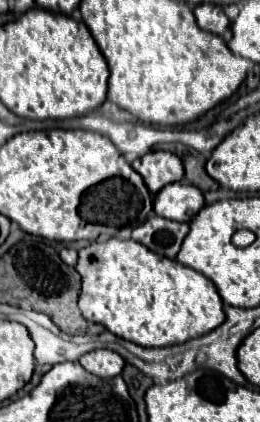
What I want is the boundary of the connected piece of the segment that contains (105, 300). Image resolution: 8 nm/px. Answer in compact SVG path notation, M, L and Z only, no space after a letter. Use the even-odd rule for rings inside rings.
M108 238L104 242L92 242L84 246L82 250L78 250L76 272L82 278L82 292L78 304L84 318L106 326L112 334L130 340L134 344L154 346L154 348L174 346L198 338L202 334L208 334L210 330L218 328L224 322L224 310L222 310L224 304L212 280L208 280L200 272L176 260L150 252L136 240Z

